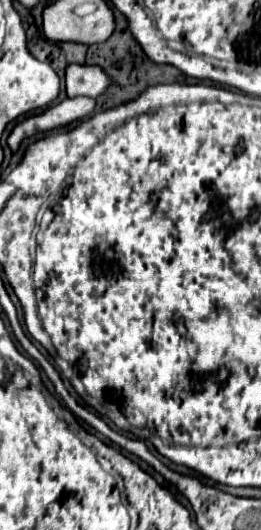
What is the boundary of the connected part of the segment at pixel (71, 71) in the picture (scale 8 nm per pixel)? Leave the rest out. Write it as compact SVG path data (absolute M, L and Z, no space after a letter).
M70 64L66 68L66 94L68 98L88 96L98 98L108 86L108 76L98 66L88 64Z

